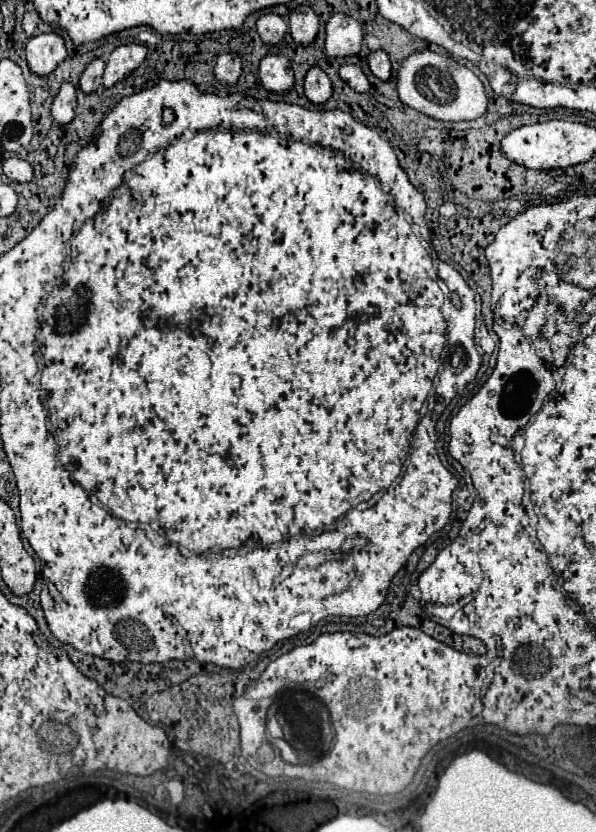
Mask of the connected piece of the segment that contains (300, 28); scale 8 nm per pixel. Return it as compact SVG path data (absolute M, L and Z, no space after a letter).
M298 6L296 10L292 10L288 24L290 24L290 34L296 44L308 46L314 42L318 34L318 16L314 14L310 6Z

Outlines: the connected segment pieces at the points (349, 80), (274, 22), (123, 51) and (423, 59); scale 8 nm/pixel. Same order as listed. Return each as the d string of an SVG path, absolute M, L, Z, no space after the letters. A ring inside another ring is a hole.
M344 64L340 66L340 78L356 92L368 92L370 90L370 82L366 78L366 74L354 66L354 64Z
M264 14L256 22L256 30L258 30L262 42L276 46L282 42L282 38L286 34L286 22L284 22L284 18L280 18L276 14Z
M142 44L118 46L106 62L102 86L110 88L110 86L118 84L120 80L124 80L132 70L136 70L146 60L146 54L148 54L148 48Z
M430 50L412 54L402 62L398 72L398 94L406 106L434 120L448 120L448 122L474 120L484 116L488 108L488 94L480 78L470 68L460 66L452 58L440 56Z

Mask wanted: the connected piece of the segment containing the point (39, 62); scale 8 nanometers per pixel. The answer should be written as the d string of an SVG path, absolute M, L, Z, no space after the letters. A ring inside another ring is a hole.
M50 32L50 34L40 34L28 40L26 44L26 60L28 68L36 76L48 76L54 72L54 68L66 58L66 46L64 40Z

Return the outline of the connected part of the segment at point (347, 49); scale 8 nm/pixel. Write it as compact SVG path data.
M334 14L326 24L326 54L330 58L348 58L358 54L362 48L362 28L360 24L346 16Z

